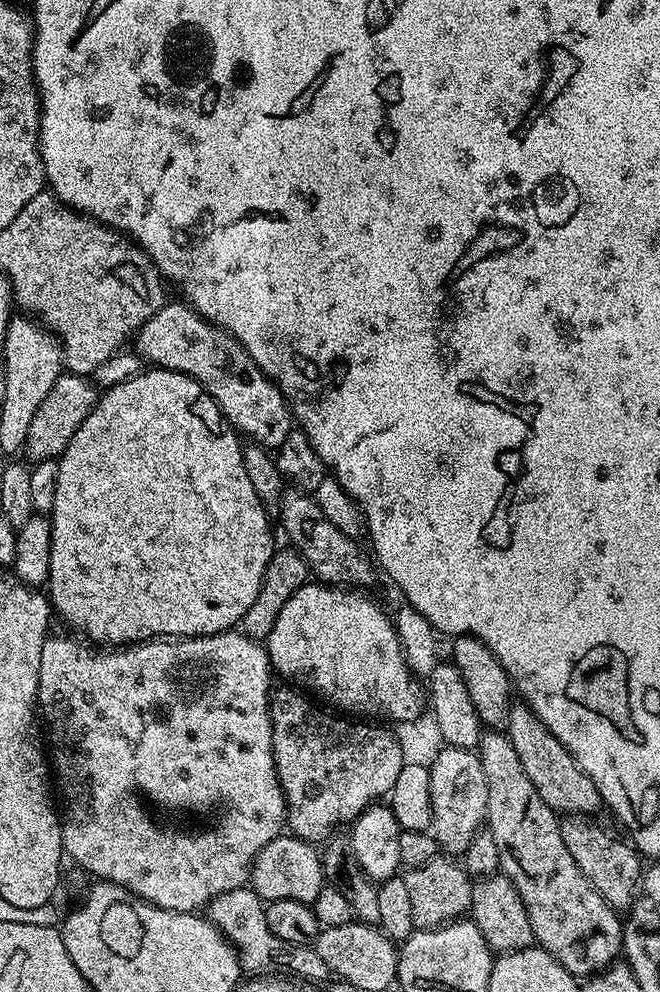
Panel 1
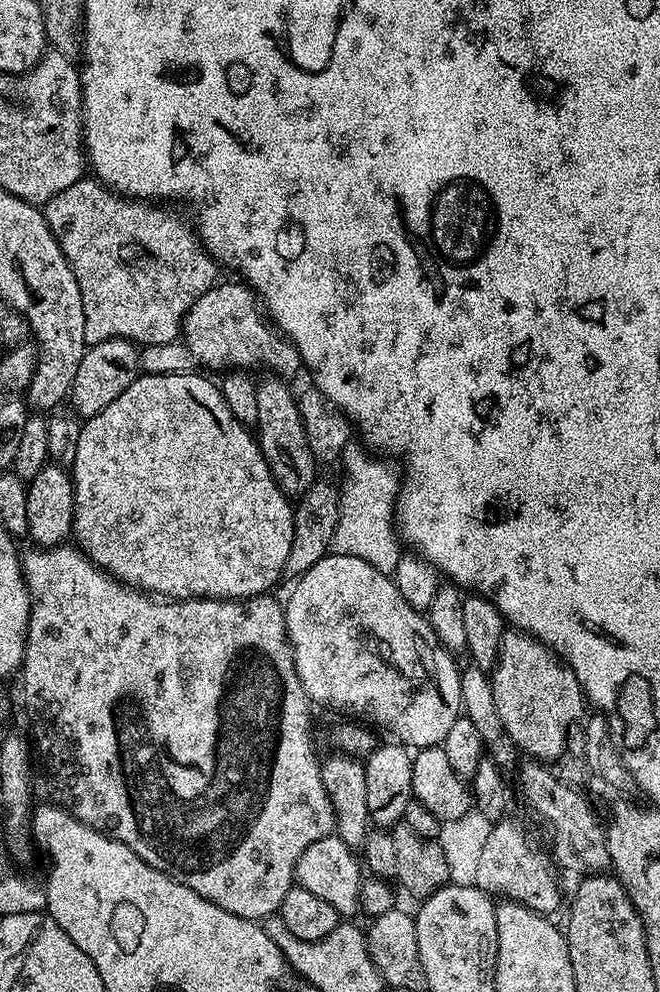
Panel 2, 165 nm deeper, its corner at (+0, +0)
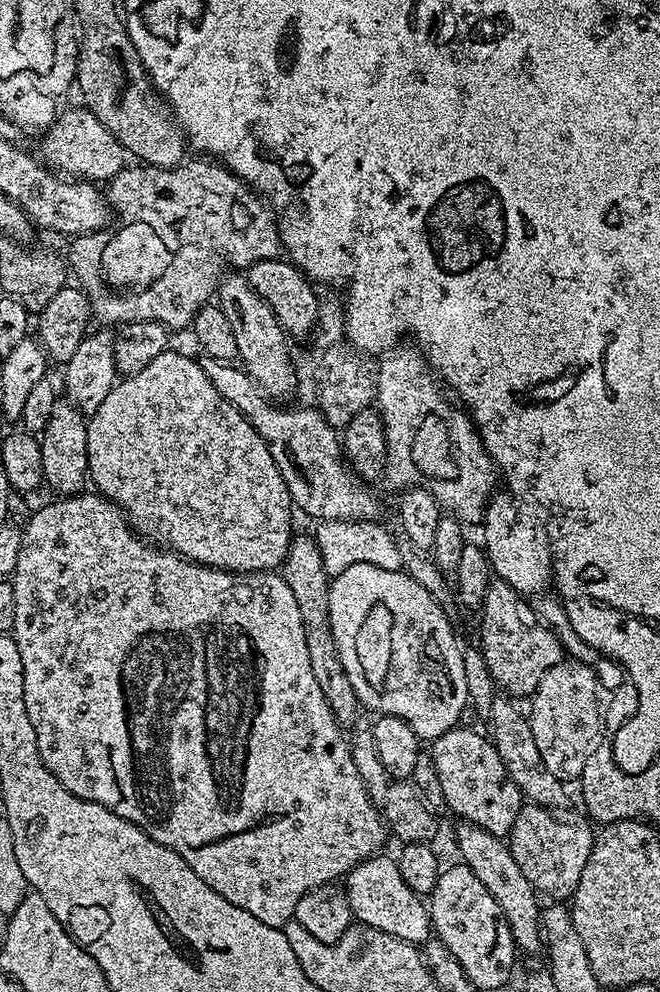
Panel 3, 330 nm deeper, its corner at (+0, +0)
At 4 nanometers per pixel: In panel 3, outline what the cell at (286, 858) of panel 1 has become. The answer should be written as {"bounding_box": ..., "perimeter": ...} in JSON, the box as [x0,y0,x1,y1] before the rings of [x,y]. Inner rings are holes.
{"bounding_box":[346,855,432,946],"perimeter":[[[384,855],[372,856],[348,873],[346,891],[353,917],[361,924],[374,926],[374,930],[386,930],[386,934],[394,934],[394,938],[408,940],[417,946],[423,945],[432,932],[428,905],[402,878],[397,861],[392,856]]]}

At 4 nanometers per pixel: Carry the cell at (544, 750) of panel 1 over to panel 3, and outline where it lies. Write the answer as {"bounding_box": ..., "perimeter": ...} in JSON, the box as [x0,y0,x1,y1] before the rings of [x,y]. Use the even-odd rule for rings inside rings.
{"bounding_box":[478,578,566,698],"perimeter":[[[492,578],[484,601],[478,607],[478,613],[480,613],[480,641],[478,644],[484,653],[486,670],[490,670],[490,678],[496,683],[497,689],[503,690],[512,698],[531,697],[542,681],[543,675],[556,664],[561,663],[566,656],[564,645],[556,637],[555,632],[524,600],[527,599],[521,592],[514,590],[514,586],[510,586],[499,578]]]}

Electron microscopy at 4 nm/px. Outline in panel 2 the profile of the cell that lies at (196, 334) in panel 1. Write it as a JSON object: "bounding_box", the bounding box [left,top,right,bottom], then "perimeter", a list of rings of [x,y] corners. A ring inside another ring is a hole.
{"bounding_box":[182,282,302,378],"perimeter":[[[218,282],[184,316],[182,343],[190,350],[201,369],[213,368],[216,374],[233,370],[269,368],[276,378],[289,378],[302,372],[300,355],[283,332],[266,319],[262,305],[247,283]]]}

